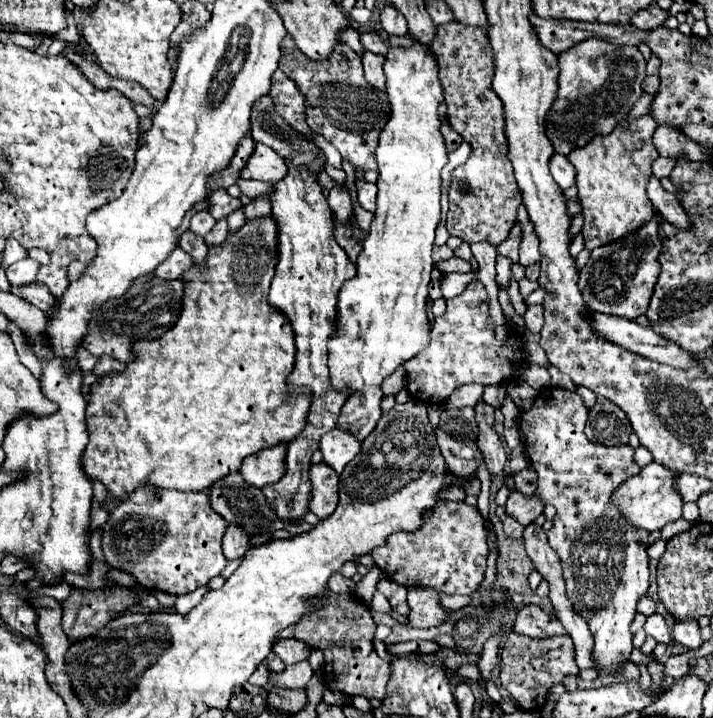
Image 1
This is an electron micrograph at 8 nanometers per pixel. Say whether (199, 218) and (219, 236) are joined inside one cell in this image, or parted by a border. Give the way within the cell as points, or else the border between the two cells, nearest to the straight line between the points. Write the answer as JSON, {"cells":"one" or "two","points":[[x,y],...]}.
{"cells":"two","points":[[204,237],[208,235],[208,232],[212,231],[212,228],[216,225],[217,221]]}

